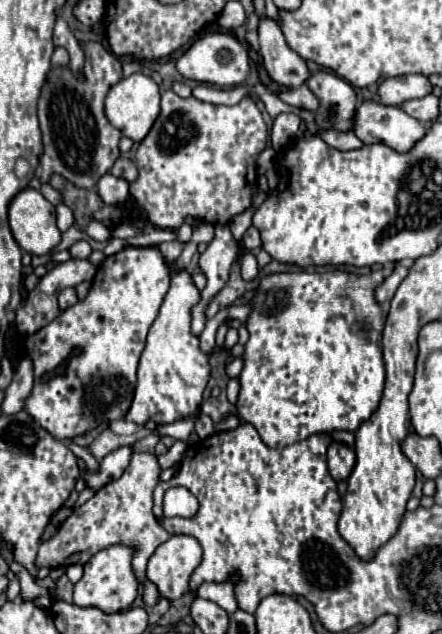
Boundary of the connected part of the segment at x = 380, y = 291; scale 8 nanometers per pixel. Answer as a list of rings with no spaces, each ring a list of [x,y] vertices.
[[[397,265],[395,271],[393,271],[393,273],[383,281],[383,283],[379,283],[379,285],[375,287],[375,301],[377,301],[377,303],[391,301],[391,297],[395,295],[399,283],[405,279],[405,275],[407,275],[407,267]]]

